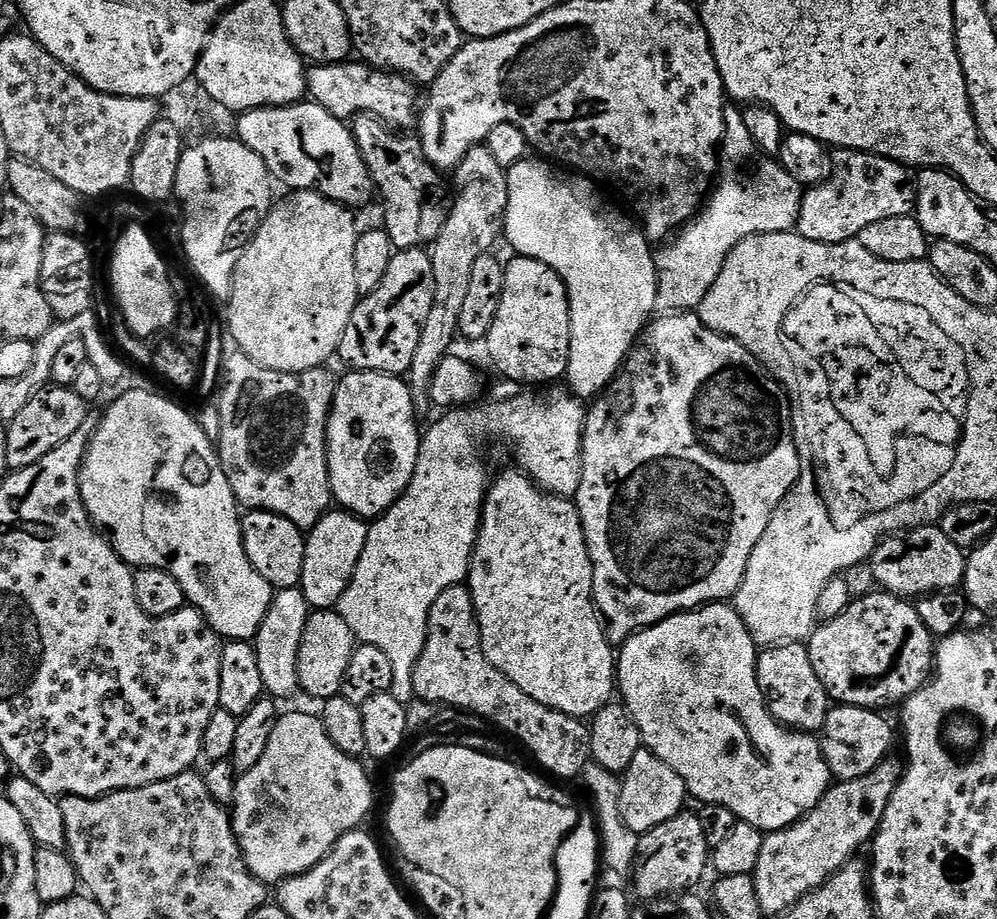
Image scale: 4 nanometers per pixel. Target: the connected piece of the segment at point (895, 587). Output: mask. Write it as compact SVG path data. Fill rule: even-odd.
M938 526L913 528L881 540L872 552L870 563L877 585L901 598L919 598L931 592L959 589L968 565L965 549L954 546Z

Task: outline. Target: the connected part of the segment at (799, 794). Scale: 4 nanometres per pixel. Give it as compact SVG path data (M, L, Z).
M717 602L694 608L690 612L676 612L673 616L668 616L654 626L640 629L623 641L621 648L624 649L619 649L618 652L618 692L619 695L624 695L622 703L629 714L635 718L641 741L646 745L647 751L662 758L662 762L666 762L666 766L670 766L670 770L674 770L674 774L678 774L678 778L682 778L682 782L688 787L689 797L696 799L697 796L701 805L730 806L730 810L734 810L737 821L759 828L765 834L777 832L788 828L791 824L796 824L810 810L814 810L814 806L818 806L818 802L822 802L834 777L832 771L828 769L828 764L824 761L824 749L821 741L811 732L797 732L784 727L770 714L756 673L758 645L746 626L746 622L736 613L736 609L731 603Z

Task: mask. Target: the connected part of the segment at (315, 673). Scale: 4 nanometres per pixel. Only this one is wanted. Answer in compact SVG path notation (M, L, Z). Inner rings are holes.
M313 611L306 622L306 630L302 630L302 646L298 652L299 691L313 696L317 702L340 695L342 678L346 678L346 666L350 666L350 658L356 647L358 647L356 636L350 630L350 626L342 622L339 612Z

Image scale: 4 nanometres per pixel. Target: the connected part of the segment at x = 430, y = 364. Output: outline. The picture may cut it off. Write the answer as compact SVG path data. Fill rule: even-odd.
M473 145L468 149L466 155L458 167L453 169L452 176L452 203L449 209L446 226L442 234L436 240L431 251L432 265L434 266L435 302L426 318L426 325L423 326L422 337L419 339L419 346L414 352L414 362L408 371L408 385L412 391L412 400L418 408L431 407L432 403L432 380L435 370L438 368L442 358L451 353L454 340L458 338L458 317L462 314L463 303L467 299L467 289L470 287L470 277L473 266L478 258L487 255L491 248L500 238L503 237L505 218L508 215L509 206L509 184L507 171L498 165L498 162L491 157L485 145Z

